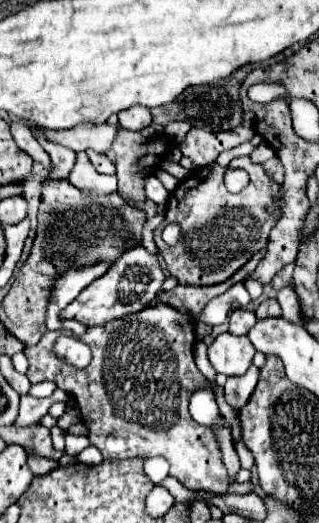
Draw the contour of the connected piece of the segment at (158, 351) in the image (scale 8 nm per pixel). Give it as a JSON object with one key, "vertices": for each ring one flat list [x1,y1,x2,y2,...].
{"vertices":[[154,303,136,315,116,319,108,325,90,327,80,337,80,341,84,341,92,349,92,361,84,369,66,365,64,359,60,359,54,353,54,343,60,335,72,335,72,333,46,331,40,343,36,343,30,349,24,349,28,363,30,363,26,377,30,379,30,383,54,381,56,385,60,385,60,389,72,391,74,401,78,403,80,413,82,413,82,423,86,423,88,427,88,439,92,445,100,449,104,459,160,455,160,457,166,457,166,461,170,463,170,475,176,477,188,489,212,491,218,495,228,491,228,485,230,485,228,469,224,469,224,461,220,461,220,451,216,449,216,437,212,437,212,429,204,429,204,425,198,425,196,421,192,421,188,413,188,401,192,397,192,389,196,389,200,381,204,381,204,385,210,387,210,381,198,371,194,363,196,333,188,317,184,317,170,305]]}

